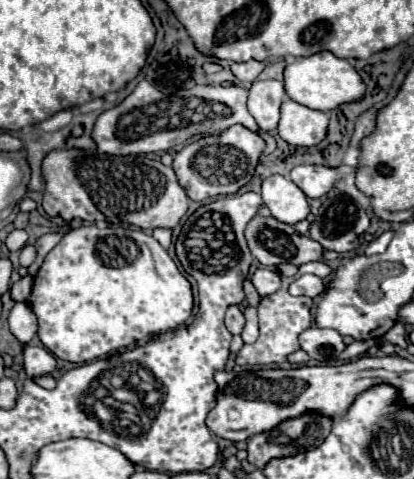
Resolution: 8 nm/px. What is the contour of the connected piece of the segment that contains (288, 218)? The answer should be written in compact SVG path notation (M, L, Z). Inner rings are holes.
M272 175L262 181L262 199L272 217L282 223L296 225L310 215L310 205L302 189L288 177Z

